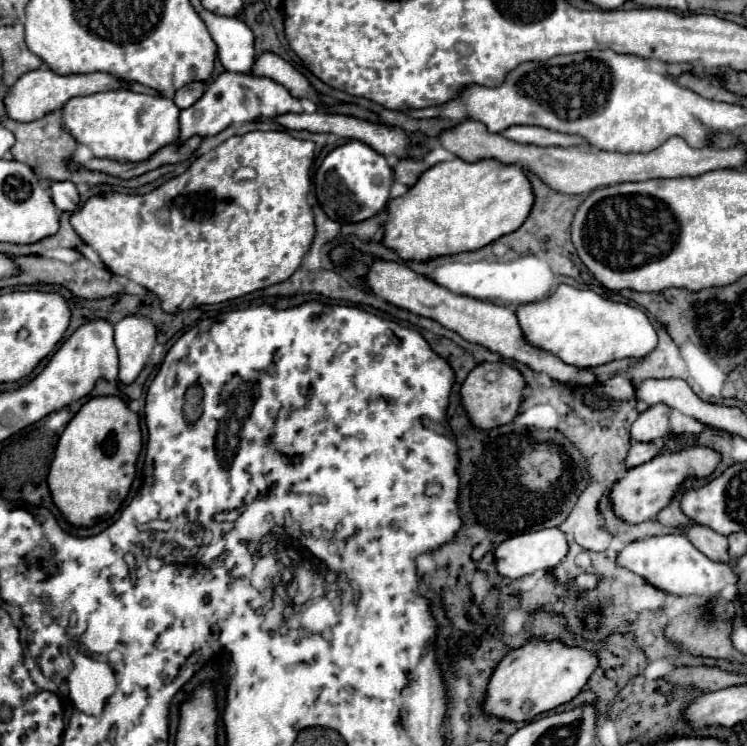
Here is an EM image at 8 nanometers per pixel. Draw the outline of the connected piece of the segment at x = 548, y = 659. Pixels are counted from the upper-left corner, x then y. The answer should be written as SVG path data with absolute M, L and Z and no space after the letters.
M531 639L525 645L509 651L497 665L487 685L489 701L485 701L485 705L489 705L489 709L485 709L485 713L507 721L529 721L539 713L571 701L583 689L597 665L597 651L567 647L559 639Z

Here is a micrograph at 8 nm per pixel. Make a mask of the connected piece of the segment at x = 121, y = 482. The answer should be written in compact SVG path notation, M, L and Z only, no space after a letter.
M91 397L59 437L47 477L53 503L65 519L75 527L89 527L99 517L111 517L131 489L141 449L139 415L121 397Z

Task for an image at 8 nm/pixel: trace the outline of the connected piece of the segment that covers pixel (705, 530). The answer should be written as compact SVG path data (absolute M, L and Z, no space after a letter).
M689 527L689 529L683 529L681 533L685 533L693 545L703 553L707 555L709 559L713 561L721 561L721 563L731 563L731 557L729 557L729 543L727 543L727 537L709 529L709 527Z

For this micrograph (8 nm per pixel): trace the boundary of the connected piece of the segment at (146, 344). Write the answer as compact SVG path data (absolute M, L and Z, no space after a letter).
M127 315L115 323L115 345L119 349L119 379L133 383L157 345L157 327L147 317Z

